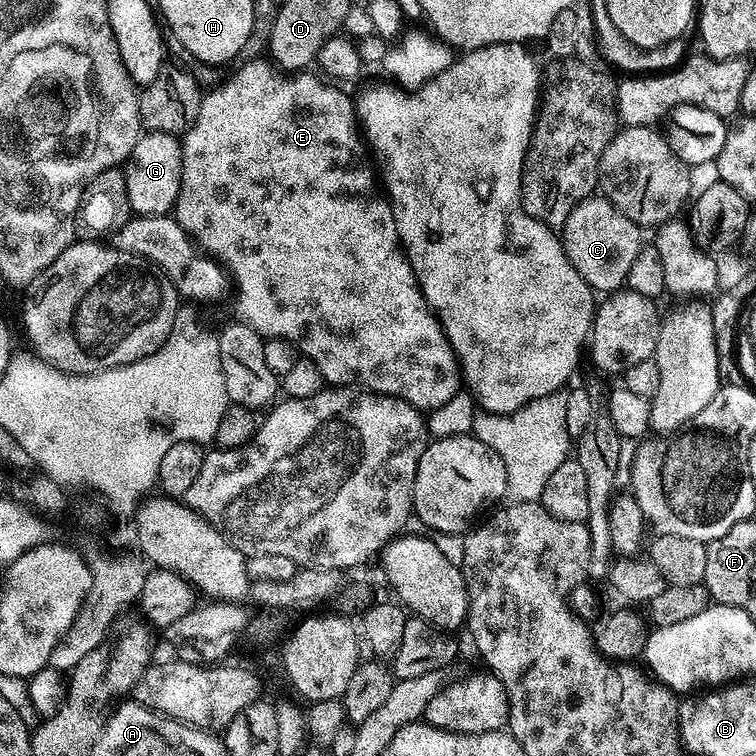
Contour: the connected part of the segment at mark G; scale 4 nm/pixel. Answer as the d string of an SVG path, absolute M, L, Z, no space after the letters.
M145 131L122 167L126 178L126 194L133 213L138 216L167 216L176 207L182 182L181 141L165 132Z

